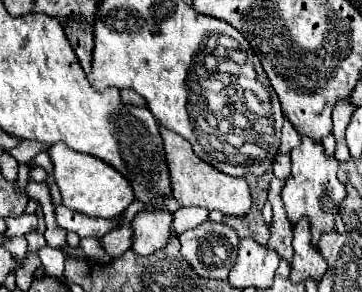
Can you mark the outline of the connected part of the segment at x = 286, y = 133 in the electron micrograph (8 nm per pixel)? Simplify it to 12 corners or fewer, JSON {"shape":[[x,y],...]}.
{"shape":[[285,118],[279,152],[289,154],[299,144],[299,132]]}

